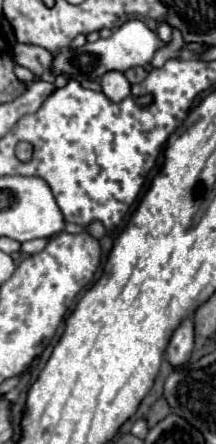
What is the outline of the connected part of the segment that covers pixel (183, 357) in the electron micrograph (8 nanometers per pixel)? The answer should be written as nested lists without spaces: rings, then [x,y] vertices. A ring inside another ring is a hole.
[[[185,319],[169,341],[167,361],[173,367],[181,367],[183,363],[187,363],[191,351],[193,351],[193,321]]]

